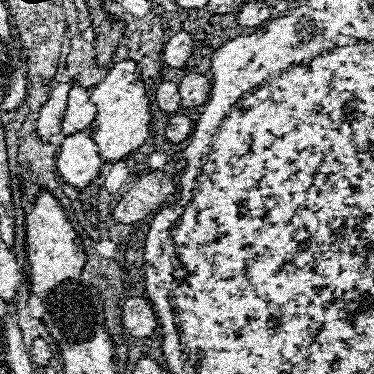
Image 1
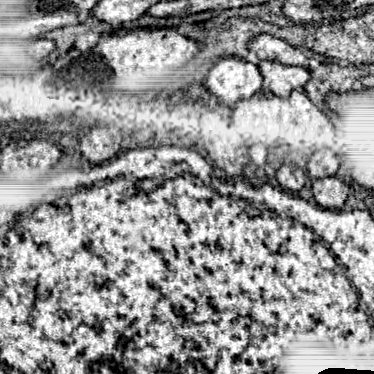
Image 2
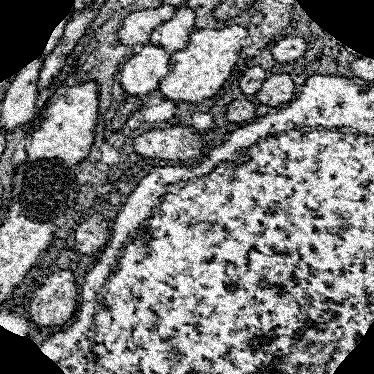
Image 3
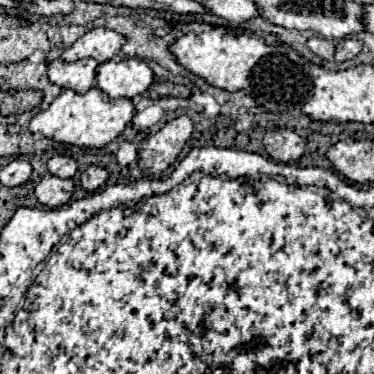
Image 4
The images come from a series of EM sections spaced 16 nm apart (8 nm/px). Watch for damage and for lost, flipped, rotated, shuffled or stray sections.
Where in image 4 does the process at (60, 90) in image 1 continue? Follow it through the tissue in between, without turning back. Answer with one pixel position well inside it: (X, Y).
(99, 44)

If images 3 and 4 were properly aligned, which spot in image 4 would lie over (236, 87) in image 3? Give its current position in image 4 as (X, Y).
(78, 159)

